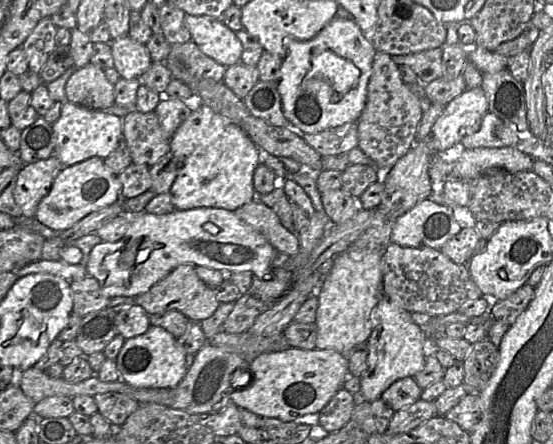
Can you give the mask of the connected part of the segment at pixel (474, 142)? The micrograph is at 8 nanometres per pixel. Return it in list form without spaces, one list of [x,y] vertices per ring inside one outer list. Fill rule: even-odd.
[[[487,112],[480,128],[472,135],[465,136],[461,145],[465,149],[515,147],[519,141],[515,127]]]

